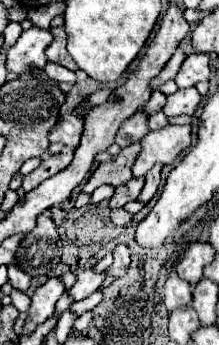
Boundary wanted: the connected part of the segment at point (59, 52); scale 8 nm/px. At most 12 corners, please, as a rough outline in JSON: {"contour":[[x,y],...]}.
{"contour":[[52,28],[54,42],[46,48],[48,62],[78,70],[66,50],[66,30]]}

